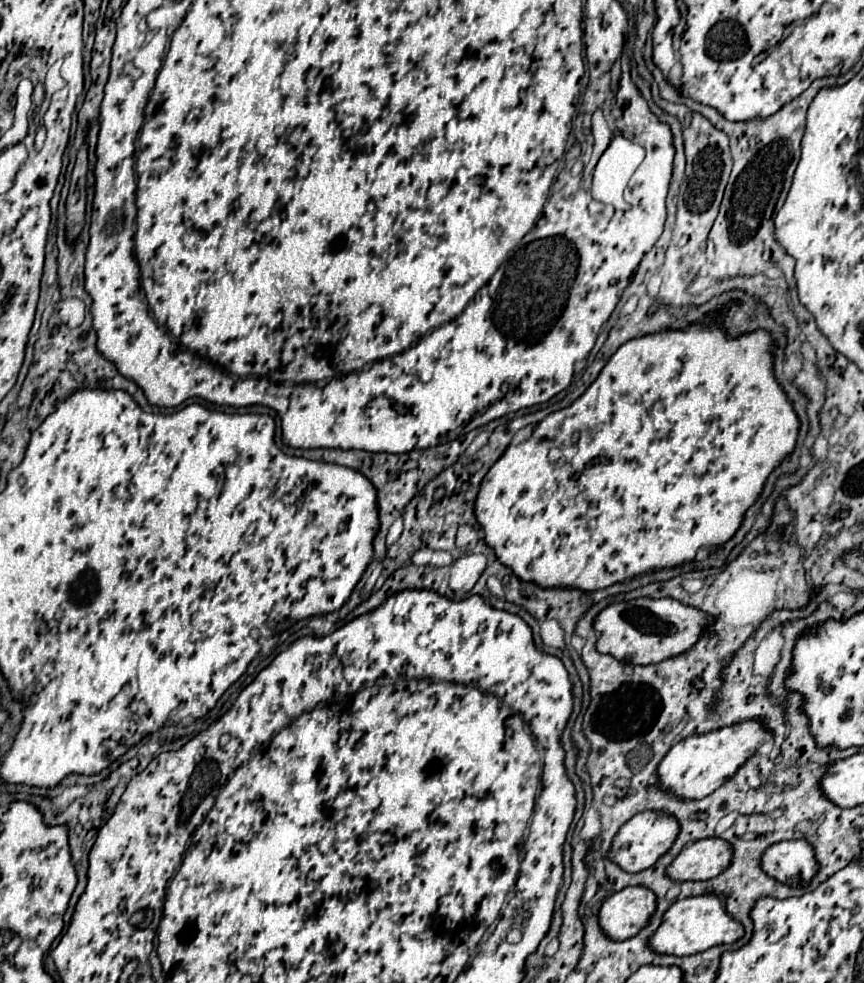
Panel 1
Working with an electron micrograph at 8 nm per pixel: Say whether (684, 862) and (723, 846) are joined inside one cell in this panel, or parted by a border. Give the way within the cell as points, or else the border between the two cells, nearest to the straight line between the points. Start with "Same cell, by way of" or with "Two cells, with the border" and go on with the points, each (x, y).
Same cell, by way of (704, 855)

